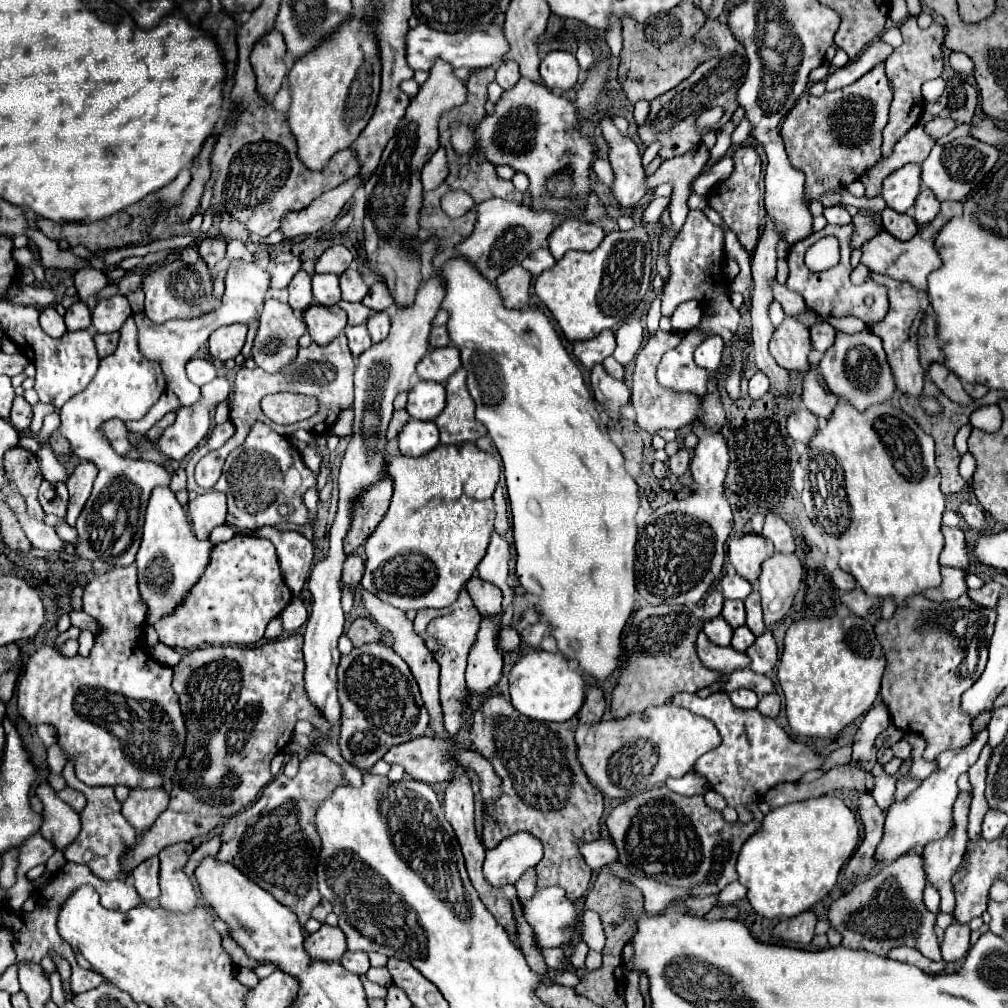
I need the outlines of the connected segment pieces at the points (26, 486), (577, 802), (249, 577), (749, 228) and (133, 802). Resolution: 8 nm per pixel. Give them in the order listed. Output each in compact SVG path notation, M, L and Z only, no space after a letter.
M13 447L5 451L5 475L9 479L11 489L21 493L21 497L27 503L29 513L33 513L39 521L43 521L45 513L37 501L37 489L43 481L39 463L35 453L29 453L27 449Z
M589 687L591 691L587 691L585 697L585 705L581 707L581 711L577 713L577 717L565 721L565 723L545 723L545 721L535 721L529 719L525 715L521 715L511 701L507 701L501 695L489 695L483 703L483 707L475 713L473 719L473 727L471 727L471 741L473 747L485 757L489 759L489 763L493 765L495 773L503 779L501 789L503 795L495 801L495 813L491 819L487 819L483 823L483 845L487 849L499 845L499 841L503 841L509 835L515 835L517 831L527 831L533 837L537 837L543 847L545 847L545 855L539 861L539 865L535 867L535 879L537 879L537 887L563 887L567 891L567 897L571 901L577 901L583 897L583 893L589 887L591 881L591 869L587 867L583 855L579 853L579 845L587 843L587 841L595 841L599 839L599 819L603 815L603 795L601 791L589 781L589 777L585 775L579 759L577 759L577 743L575 743L575 729L579 725L595 725L601 721L603 711L605 711L605 699L603 699L603 691L599 687Z
M237 533L231 541L219 543L211 551L211 561L203 573L203 577L197 581L197 585L191 589L187 599L161 621L155 623L155 629L159 633L159 641L173 647L173 649L187 649L193 651L201 645L223 645L223 643L235 643L235 645L251 645L263 639L267 623L277 617L293 595L289 593L287 585L283 583L279 561L275 555L275 547L271 541L261 537L251 537Z
M745 145L745 147L737 147L733 151L733 161L735 161L735 171L733 175L723 181L715 191L711 191L709 197L709 207L719 211L721 217L725 219L725 223L729 225L729 229L733 229L739 237L739 243L743 245L745 251L753 251L759 239L759 175L761 175L761 157L757 153L755 147Z
M133 789L129 793L129 799L123 803L123 815L141 835L151 829L155 817L159 817L167 805L169 795L165 793L165 789Z

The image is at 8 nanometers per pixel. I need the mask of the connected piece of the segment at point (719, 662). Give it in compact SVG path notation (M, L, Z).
M699 633L699 639L697 639L697 657L699 657L703 667L707 667L711 671L717 671L721 675L717 679L717 683L701 689L697 693L699 697L707 697L711 693L723 691L723 685L725 685L725 681L729 681L729 675L733 671L749 667L749 657L745 653L739 653L733 647L717 647L717 645L713 645L707 639L705 633Z

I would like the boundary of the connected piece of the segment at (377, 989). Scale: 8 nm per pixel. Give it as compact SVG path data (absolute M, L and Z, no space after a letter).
M365 975L361 977L361 983L363 983L363 987L365 987L365 993L367 993L367 997L379 997L379 999L385 999L385 993L387 993L387 989L385 987L381 987L381 985L377 985L377 983L371 983Z

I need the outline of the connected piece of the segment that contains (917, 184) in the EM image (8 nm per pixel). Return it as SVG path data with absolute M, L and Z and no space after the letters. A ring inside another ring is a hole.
M909 163L893 171L889 177L885 177L881 197L885 199L887 207L895 209L897 213L907 213L913 207L919 189L921 189L921 165Z

